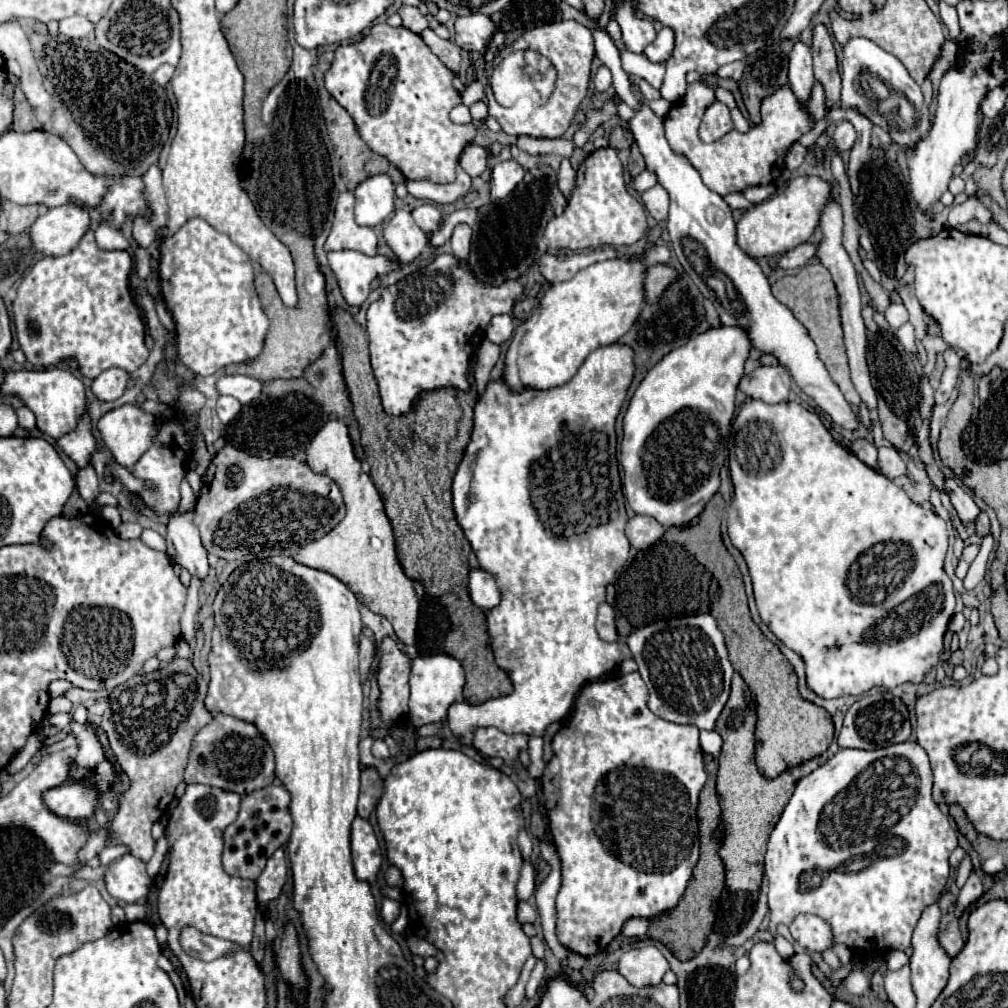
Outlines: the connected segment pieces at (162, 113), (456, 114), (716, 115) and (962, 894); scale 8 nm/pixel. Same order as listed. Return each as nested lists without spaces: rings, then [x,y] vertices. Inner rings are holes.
[[[31,35],[31,49],[39,61],[39,69],[45,77],[45,89],[53,97],[53,115],[45,123],[45,131],[63,137],[81,159],[83,167],[101,177],[123,177],[127,173],[143,175],[157,161],[163,139],[169,135],[169,121],[173,117],[171,101],[163,85],[157,85],[149,75],[117,57],[115,53],[99,47],[89,39],[63,37],[53,39],[51,35]]]
[[[459,103],[457,107],[453,107],[453,109],[451,109],[451,119],[453,119],[455,123],[467,123],[467,121],[471,121],[469,107],[465,107],[463,103]]]
[[[715,101],[713,105],[707,107],[705,115],[703,115],[703,121],[701,121],[701,141],[703,143],[711,143],[715,139],[719,139],[723,133],[731,131],[733,127],[733,121],[729,117],[729,109]]]
[[[973,873],[967,883],[961,887],[959,891],[959,897],[957,897],[957,911],[963,913],[971,903],[975,903],[979,897],[983,895],[983,885],[981,885],[981,879]]]

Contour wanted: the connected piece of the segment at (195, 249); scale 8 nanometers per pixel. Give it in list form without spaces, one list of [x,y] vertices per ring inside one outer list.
[[[189,219],[173,237],[161,229],[161,289],[177,323],[179,361],[195,375],[213,375],[231,363],[255,359],[269,329],[269,317],[255,291],[249,255],[207,221]]]

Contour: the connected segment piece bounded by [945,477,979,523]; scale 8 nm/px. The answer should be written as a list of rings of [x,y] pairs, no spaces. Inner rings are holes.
[[[945,477],[945,493],[949,495],[949,499],[951,499],[957,515],[961,517],[961,521],[973,523],[975,517],[979,515],[979,507],[975,505],[973,497],[971,497],[969,493],[965,493],[965,491],[955,483],[955,479],[951,479],[951,477]]]

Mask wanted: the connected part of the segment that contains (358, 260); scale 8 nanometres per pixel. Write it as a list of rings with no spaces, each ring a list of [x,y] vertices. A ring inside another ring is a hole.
[[[331,251],[331,253],[329,253],[329,265],[331,265],[331,269],[333,269],[333,273],[335,273],[337,281],[339,281],[341,293],[343,293],[343,297],[347,299],[349,305],[361,305],[361,303],[367,299],[367,295],[369,295],[369,285],[371,285],[371,281],[373,281],[375,277],[379,277],[379,275],[393,273],[393,271],[397,271],[397,267],[399,267],[397,261],[391,261],[391,259],[383,257],[383,255],[373,255],[373,257],[369,257],[369,255],[359,253],[359,251]]]

